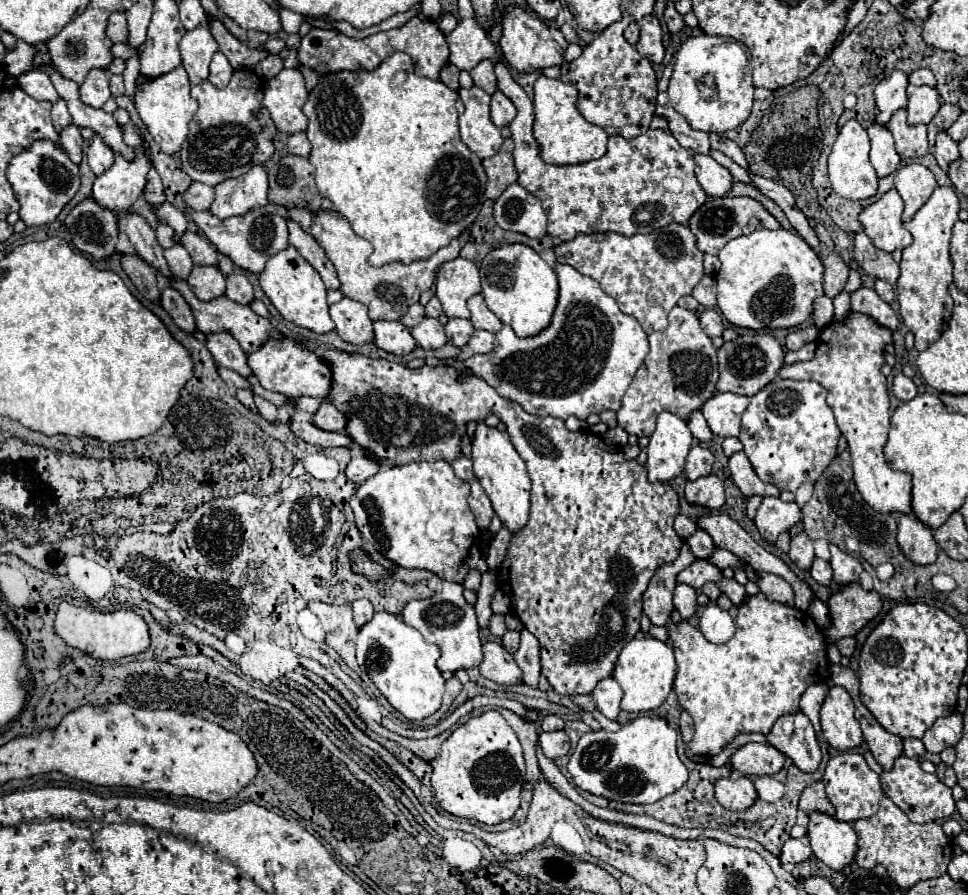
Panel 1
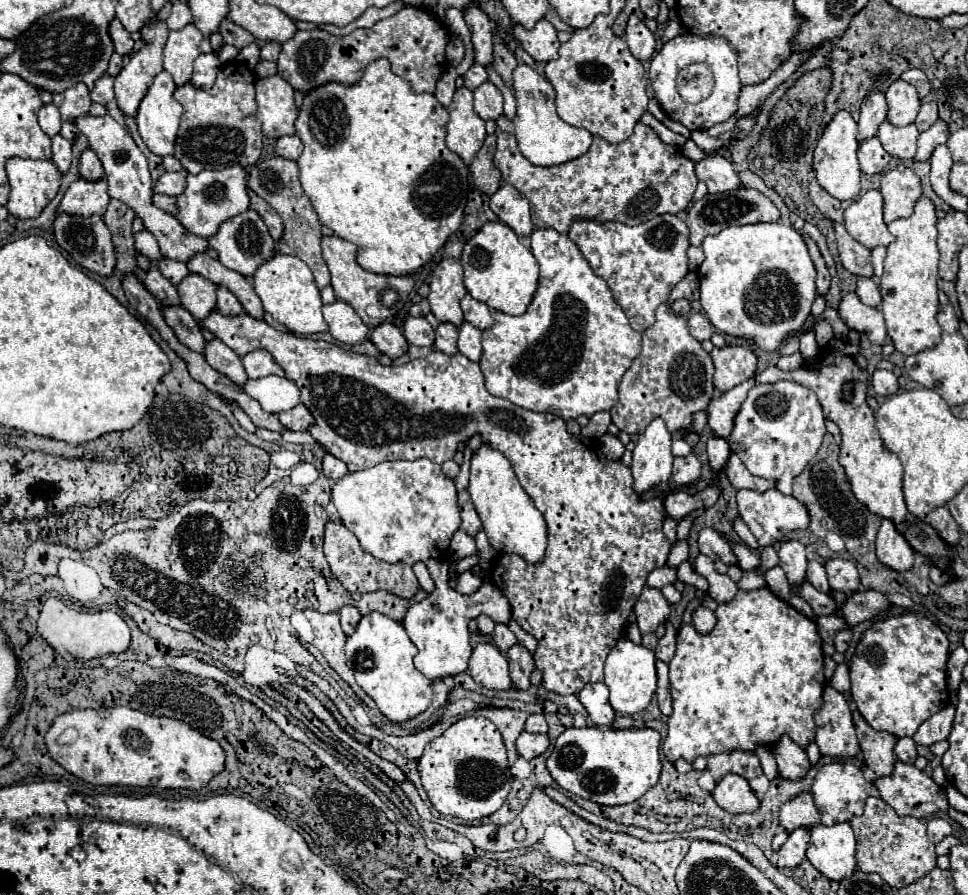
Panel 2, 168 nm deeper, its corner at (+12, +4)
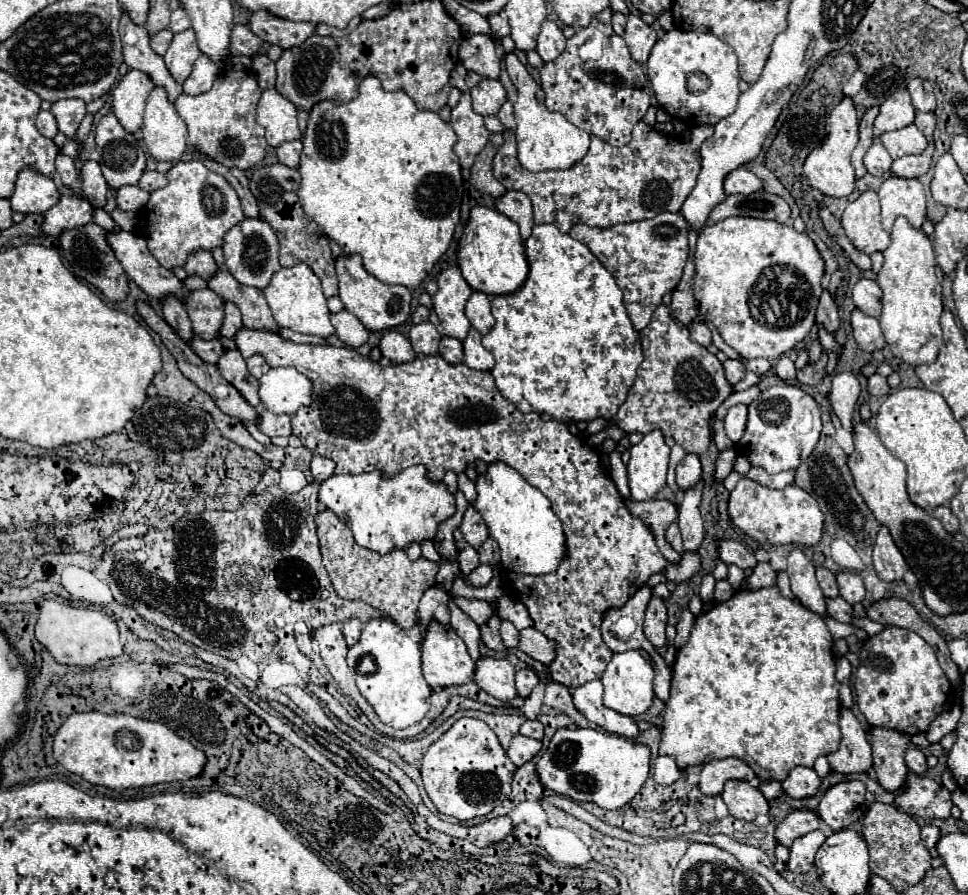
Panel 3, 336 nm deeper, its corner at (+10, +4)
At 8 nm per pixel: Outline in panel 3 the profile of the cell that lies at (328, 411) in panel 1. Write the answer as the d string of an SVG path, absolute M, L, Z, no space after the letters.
M260 412L258 418L258 428L268 434L270 438L274 436L290 436L292 434L292 426L290 426L292 416L290 414L274 414L274 412Z

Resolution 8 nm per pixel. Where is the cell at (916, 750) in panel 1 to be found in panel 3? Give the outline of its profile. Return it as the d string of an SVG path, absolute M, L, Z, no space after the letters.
M910 748L910 750L906 752L906 766L908 766L912 772L916 772L916 774L924 774L928 766L926 766L926 756L922 754L922 750Z

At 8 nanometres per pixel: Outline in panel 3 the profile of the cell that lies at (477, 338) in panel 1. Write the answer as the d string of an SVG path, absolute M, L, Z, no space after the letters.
M470 328L468 338L464 340L464 364L474 370L492 370L494 356L482 346L482 334L476 328Z

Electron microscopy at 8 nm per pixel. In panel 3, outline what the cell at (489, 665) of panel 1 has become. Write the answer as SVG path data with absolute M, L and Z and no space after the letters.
M480 658L474 668L474 682L490 696L500 700L512 700L516 696L514 666L506 658Z

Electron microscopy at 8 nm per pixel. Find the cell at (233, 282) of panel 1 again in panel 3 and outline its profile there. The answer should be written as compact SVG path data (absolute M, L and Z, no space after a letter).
M224 302L224 324L220 328L220 334L226 338L234 338L234 334L242 328L242 314L232 302Z

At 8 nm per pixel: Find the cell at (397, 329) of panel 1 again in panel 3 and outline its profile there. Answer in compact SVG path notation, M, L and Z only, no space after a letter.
M396 330L384 332L384 336L380 340L380 350L382 350L382 356L392 360L394 364L404 364L404 362L410 362L416 358L416 352L412 350L408 338L404 338Z

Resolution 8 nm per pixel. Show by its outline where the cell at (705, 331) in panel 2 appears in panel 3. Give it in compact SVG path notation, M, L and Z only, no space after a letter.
M694 322L690 324L690 338L700 344L700 346L708 346L712 342L712 334L710 328L704 322Z

